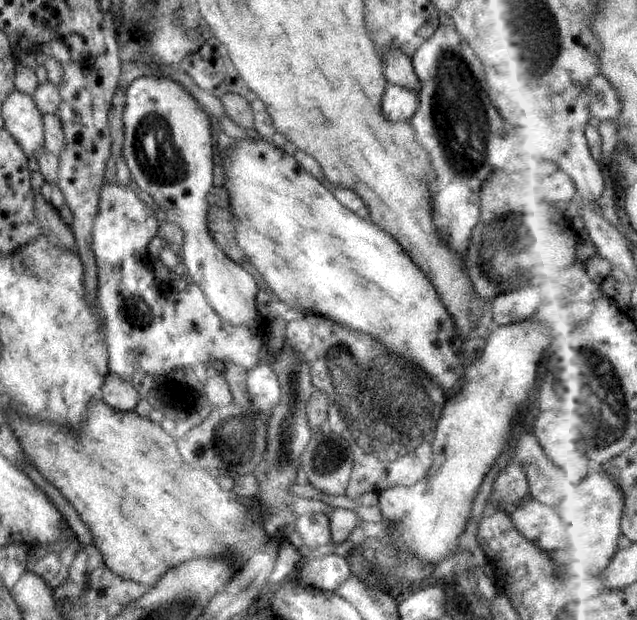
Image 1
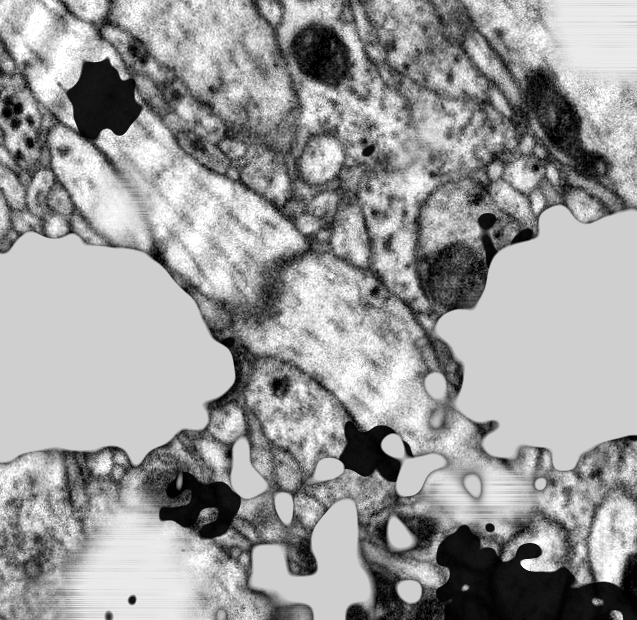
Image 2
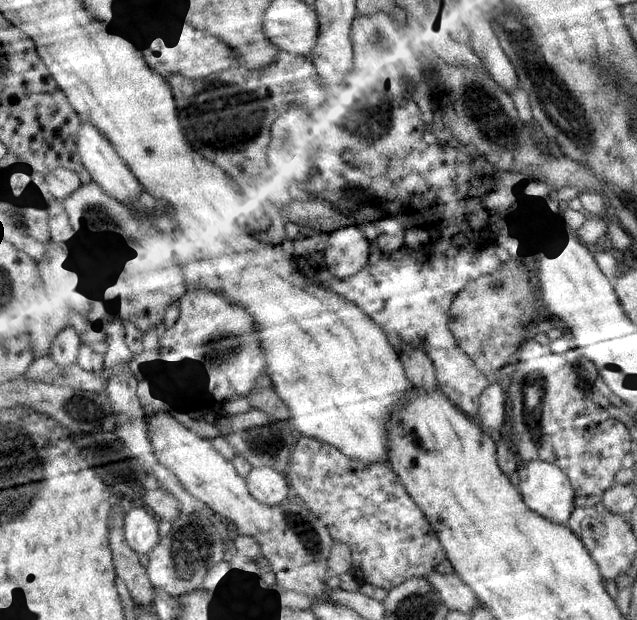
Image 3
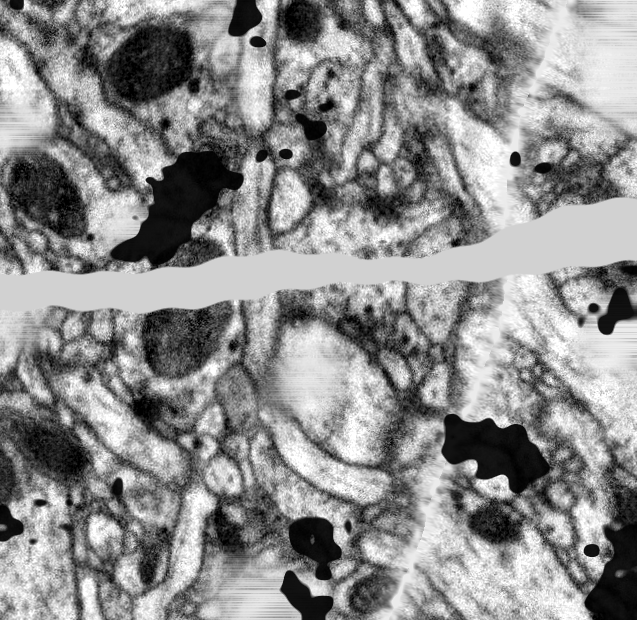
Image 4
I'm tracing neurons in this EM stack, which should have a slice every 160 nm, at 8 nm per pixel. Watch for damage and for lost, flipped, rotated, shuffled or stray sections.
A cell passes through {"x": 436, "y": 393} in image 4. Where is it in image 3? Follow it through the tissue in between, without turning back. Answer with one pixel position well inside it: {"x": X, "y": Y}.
{"x": 490, "y": 402}

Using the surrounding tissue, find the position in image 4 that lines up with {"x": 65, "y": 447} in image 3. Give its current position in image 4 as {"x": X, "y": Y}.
{"x": 27, "y": 449}

